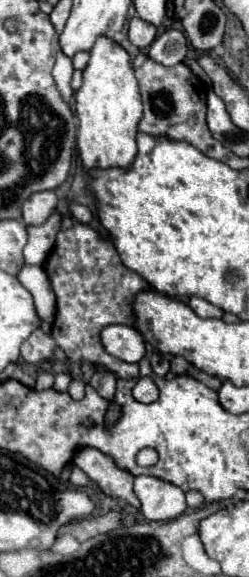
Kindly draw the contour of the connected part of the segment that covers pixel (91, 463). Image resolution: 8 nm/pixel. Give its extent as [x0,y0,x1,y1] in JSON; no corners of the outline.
[73,448,141,508]

